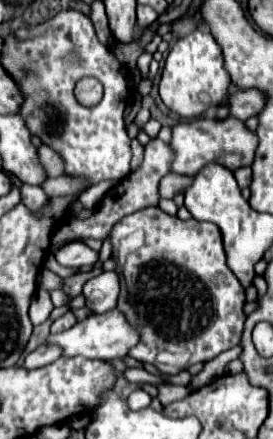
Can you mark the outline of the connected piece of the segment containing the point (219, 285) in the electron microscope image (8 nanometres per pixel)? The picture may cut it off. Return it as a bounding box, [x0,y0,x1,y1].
[110,206,246,364]

